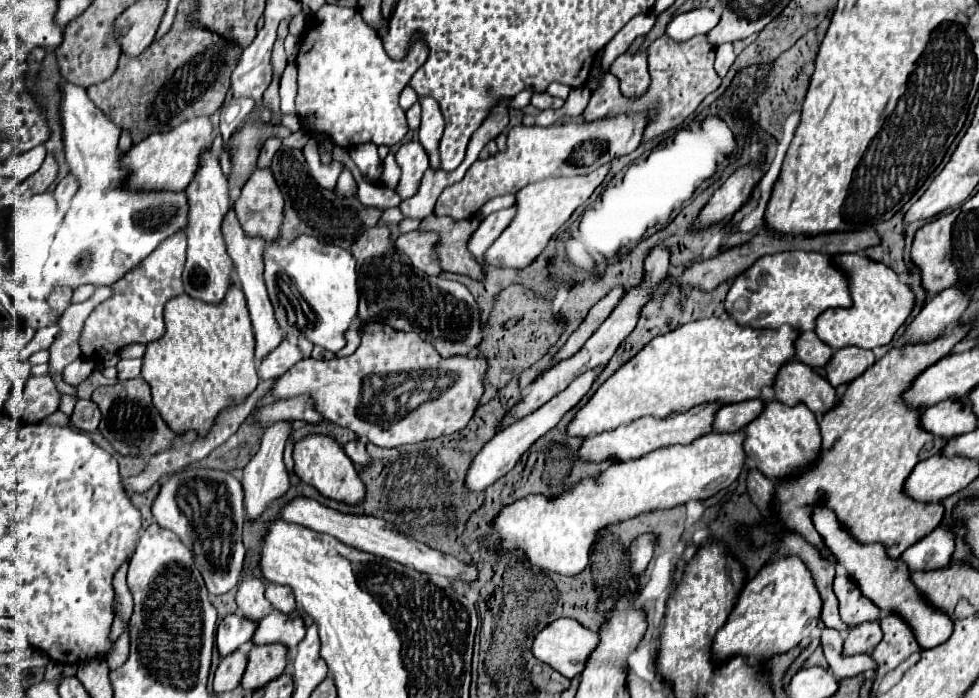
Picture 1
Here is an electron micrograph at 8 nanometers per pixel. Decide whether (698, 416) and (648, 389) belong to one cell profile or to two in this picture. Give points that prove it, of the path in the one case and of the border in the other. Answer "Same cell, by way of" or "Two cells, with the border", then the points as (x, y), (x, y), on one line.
Two cells, with the border (627, 423), (632, 423), (646, 416), (664, 419), (667, 415), (689, 411), (690, 408), (705, 403), (721, 402), (722, 404)

